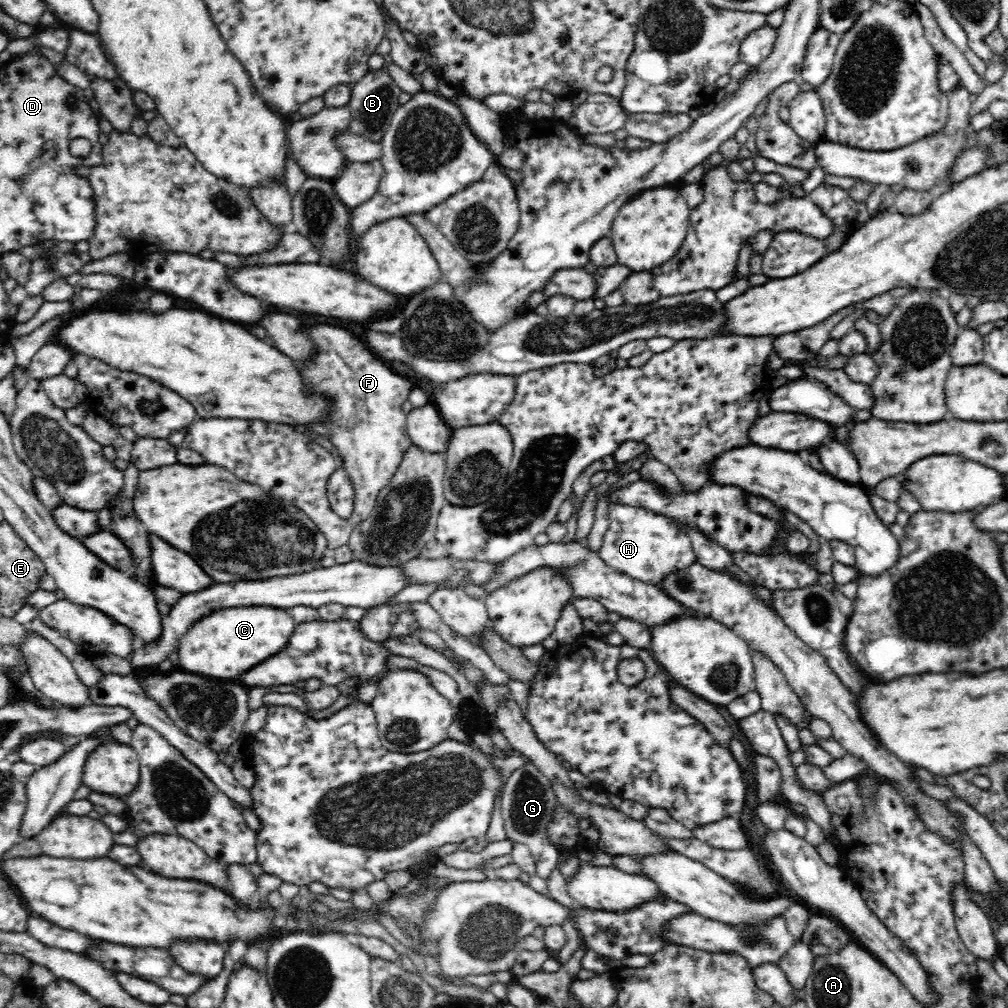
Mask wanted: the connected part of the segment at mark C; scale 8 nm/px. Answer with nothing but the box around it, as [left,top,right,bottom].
[178,606,296,679]

